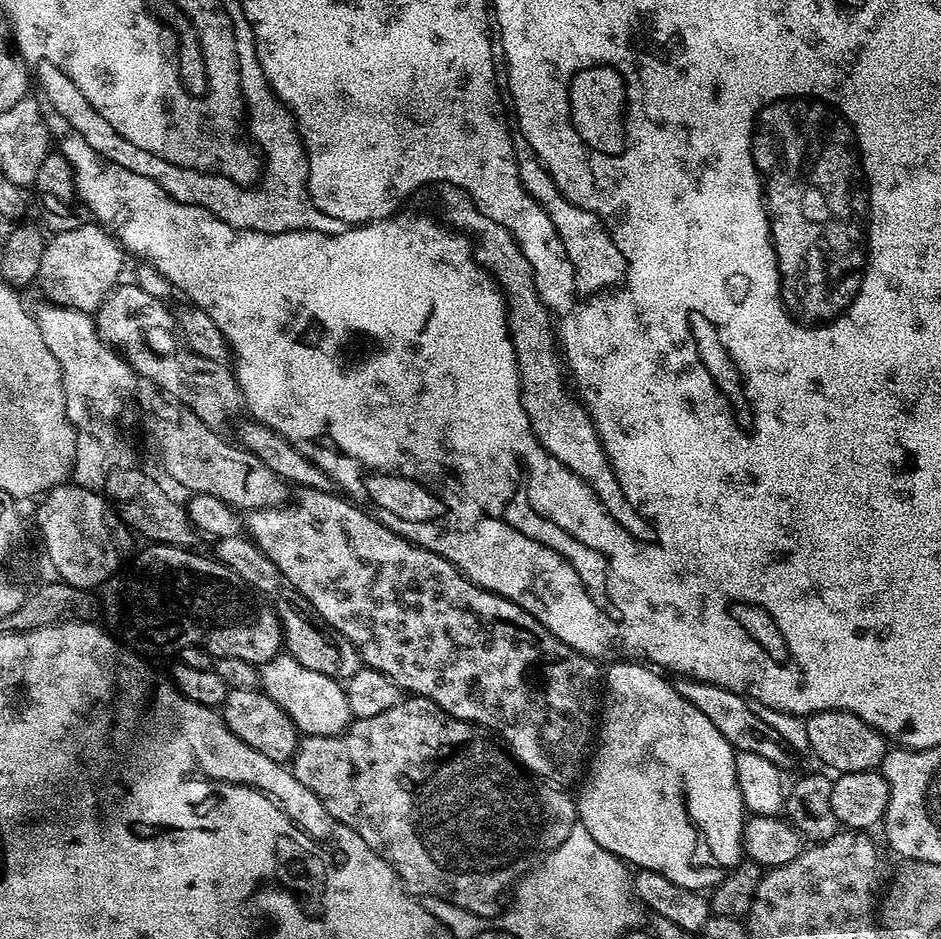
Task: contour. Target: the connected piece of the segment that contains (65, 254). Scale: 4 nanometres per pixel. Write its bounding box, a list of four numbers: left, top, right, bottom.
[36,222,126,310]

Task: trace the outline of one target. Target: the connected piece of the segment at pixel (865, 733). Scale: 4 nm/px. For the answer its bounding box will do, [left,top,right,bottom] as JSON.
[804,710,890,773]

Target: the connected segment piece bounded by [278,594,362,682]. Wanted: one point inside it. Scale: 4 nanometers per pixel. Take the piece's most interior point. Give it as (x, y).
(309, 639)

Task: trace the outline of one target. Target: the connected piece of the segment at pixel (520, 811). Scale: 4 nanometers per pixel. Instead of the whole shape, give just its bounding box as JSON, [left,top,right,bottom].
[290,695,578,918]

